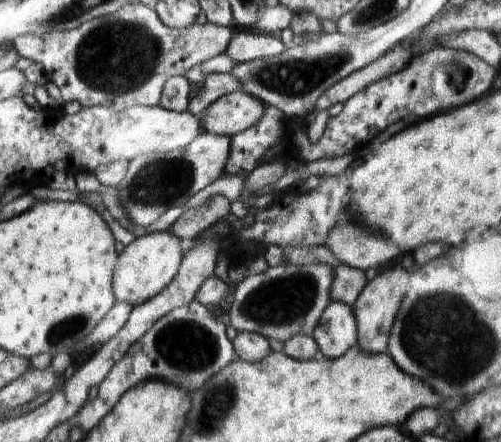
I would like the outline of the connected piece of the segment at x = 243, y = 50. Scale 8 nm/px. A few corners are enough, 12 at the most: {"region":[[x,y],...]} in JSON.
{"region":[[240,32],[224,50],[233,63],[272,58],[287,50],[271,34]]}

